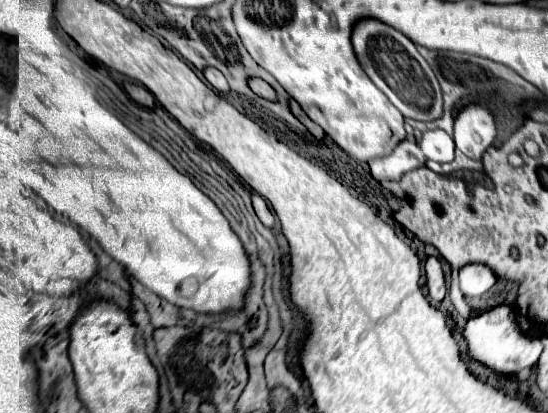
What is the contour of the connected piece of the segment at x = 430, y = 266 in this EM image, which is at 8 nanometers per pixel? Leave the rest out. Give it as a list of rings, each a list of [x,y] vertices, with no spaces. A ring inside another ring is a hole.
[[[429,257],[425,263],[425,273],[427,273],[429,299],[433,305],[439,305],[445,297],[445,277],[443,277],[443,269],[439,265],[439,259]]]

